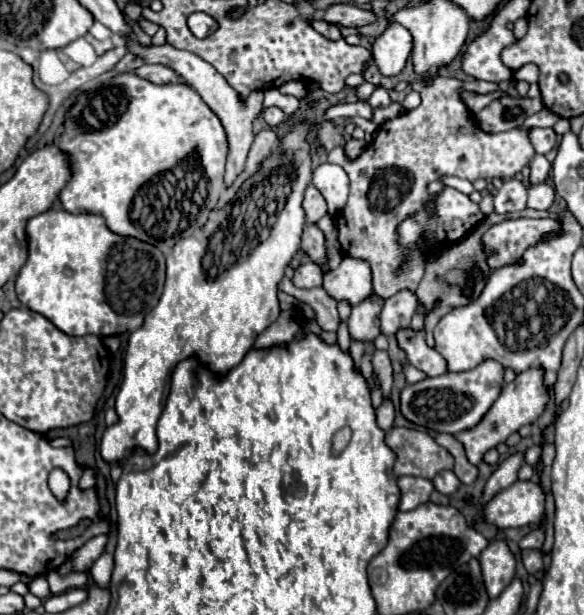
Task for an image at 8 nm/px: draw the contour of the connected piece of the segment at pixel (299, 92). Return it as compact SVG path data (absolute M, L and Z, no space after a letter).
M289 81L279 88L279 92L281 94L293 94L299 100L303 100L305 95L308 94L307 85L303 81Z

